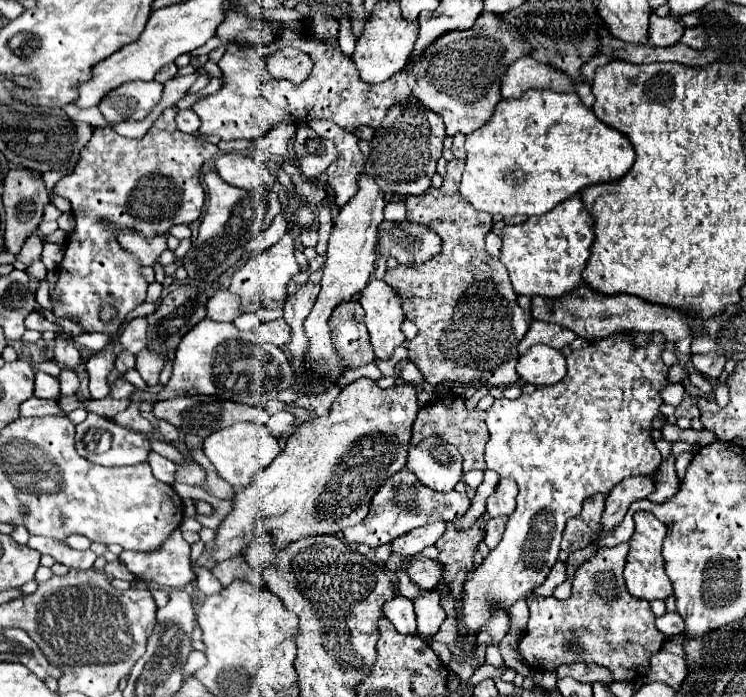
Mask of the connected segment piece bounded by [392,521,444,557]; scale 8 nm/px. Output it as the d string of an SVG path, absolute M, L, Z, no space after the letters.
M444 521L432 523L432 525L424 525L420 529L412 529L412 533L406 533L404 537L398 537L392 543L394 553L400 553L404 557L412 557L422 553L426 547L434 545L444 533Z

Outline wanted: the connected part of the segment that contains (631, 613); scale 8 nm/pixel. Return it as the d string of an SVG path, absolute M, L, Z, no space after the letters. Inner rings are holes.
M622 543L612 549L598 549L592 559L584 561L576 569L572 579L572 597L566 601L560 601L556 597L542 597L534 593L526 597L526 603L530 609L530 621L528 621L528 629L524 637L520 639L518 651L532 669L554 671L560 665L576 663L580 659L584 663L596 663L606 667L614 681L630 681L630 679L644 677L648 673L650 657L662 649L662 643L666 637L654 625L656 617L650 609L650 603L644 599L632 597L624 585L622 571L626 565L626 555L628 555L628 543ZM572 639L578 643L580 653L572 653L566 649L566 643Z

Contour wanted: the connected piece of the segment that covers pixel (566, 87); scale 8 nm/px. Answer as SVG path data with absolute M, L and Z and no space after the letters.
M520 57L508 65L504 77L500 79L502 99L518 99L528 89L552 89L552 91L572 91L572 81L562 73L530 57Z

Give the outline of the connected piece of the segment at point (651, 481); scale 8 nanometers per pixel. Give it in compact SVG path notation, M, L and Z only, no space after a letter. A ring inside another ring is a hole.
M646 475L628 477L620 485L616 485L616 489L612 489L606 499L600 533L614 529L626 515L626 509L630 507L630 503L646 499L654 489L656 489L656 477L646 477Z

